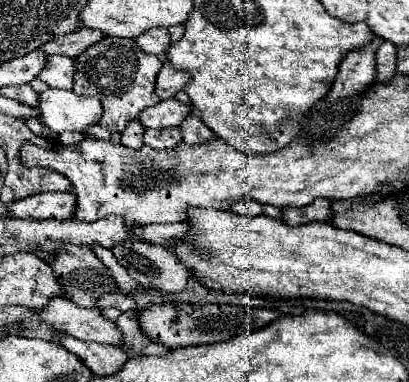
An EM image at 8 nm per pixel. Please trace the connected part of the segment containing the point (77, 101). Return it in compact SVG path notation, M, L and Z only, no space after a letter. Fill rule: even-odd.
M48 88L46 92L40 94L40 122L44 122L50 130L54 132L84 132L88 126L94 126L100 122L102 116L102 104L98 98L92 96L78 96L72 90L56 90L56 88Z

